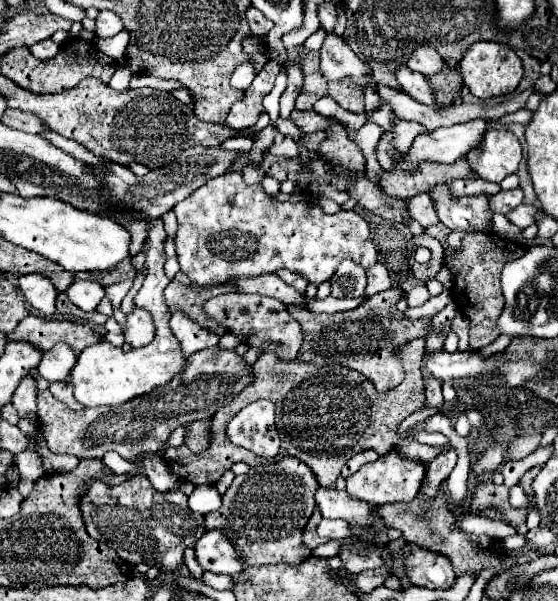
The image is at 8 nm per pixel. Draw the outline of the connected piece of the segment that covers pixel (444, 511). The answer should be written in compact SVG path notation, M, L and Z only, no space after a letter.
M439 491L437 497L429 503L423 501L421 495L417 495L411 503L393 503L393 505L381 505L375 509L379 513L379 517L383 519L383 523L387 527L395 527L403 533L403 539L411 545L417 545L421 549L429 549L433 553L439 553L439 555L445 555L451 565L453 565L453 571L457 577L465 575L465 573L475 573L479 575L483 569L493 569L495 575L501 575L503 571L515 567L515 565L525 565L537 557L541 557L539 551L531 549L531 547L523 547L517 557L511 557L507 553L499 553L499 561L489 561L491 557L491 551L489 547L493 545L493 539L487 537L487 535L473 535L473 533L465 533L465 531L459 531L455 529L455 517L451 515L451 511L447 509L447 499L445 499L445 493Z

